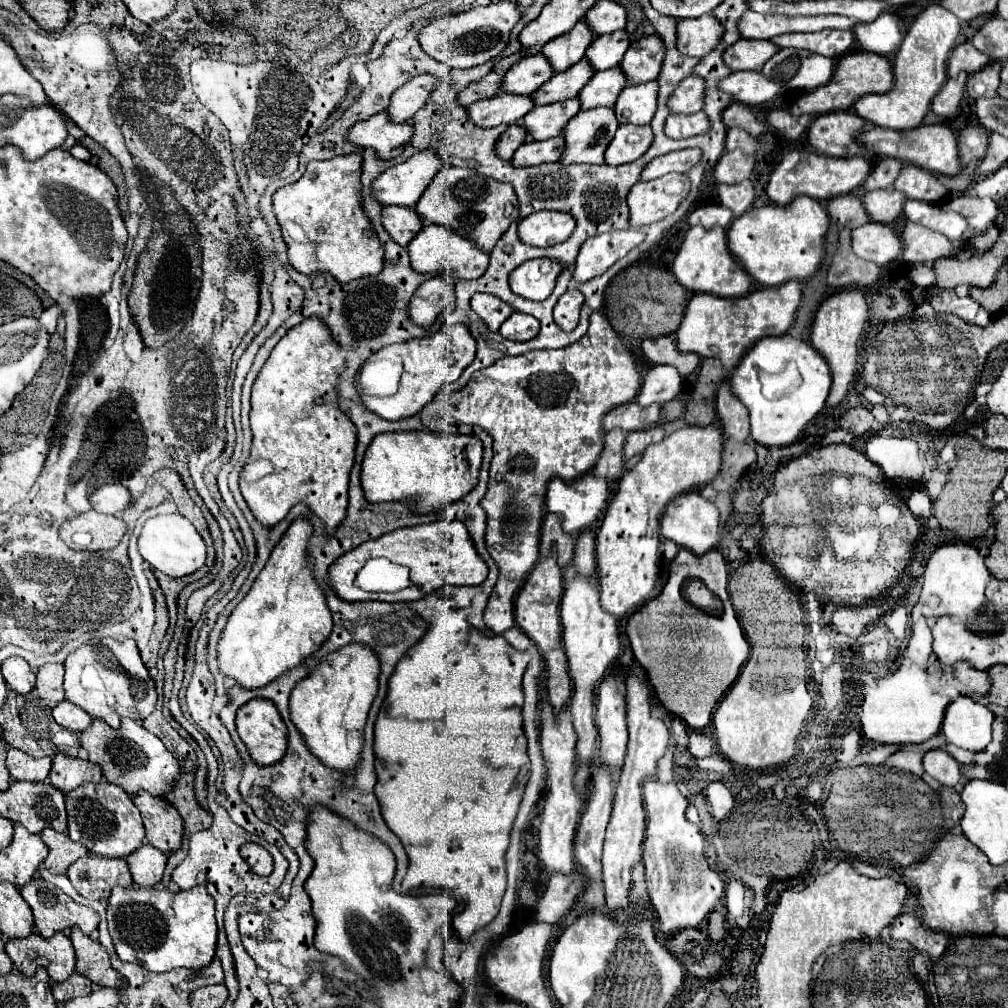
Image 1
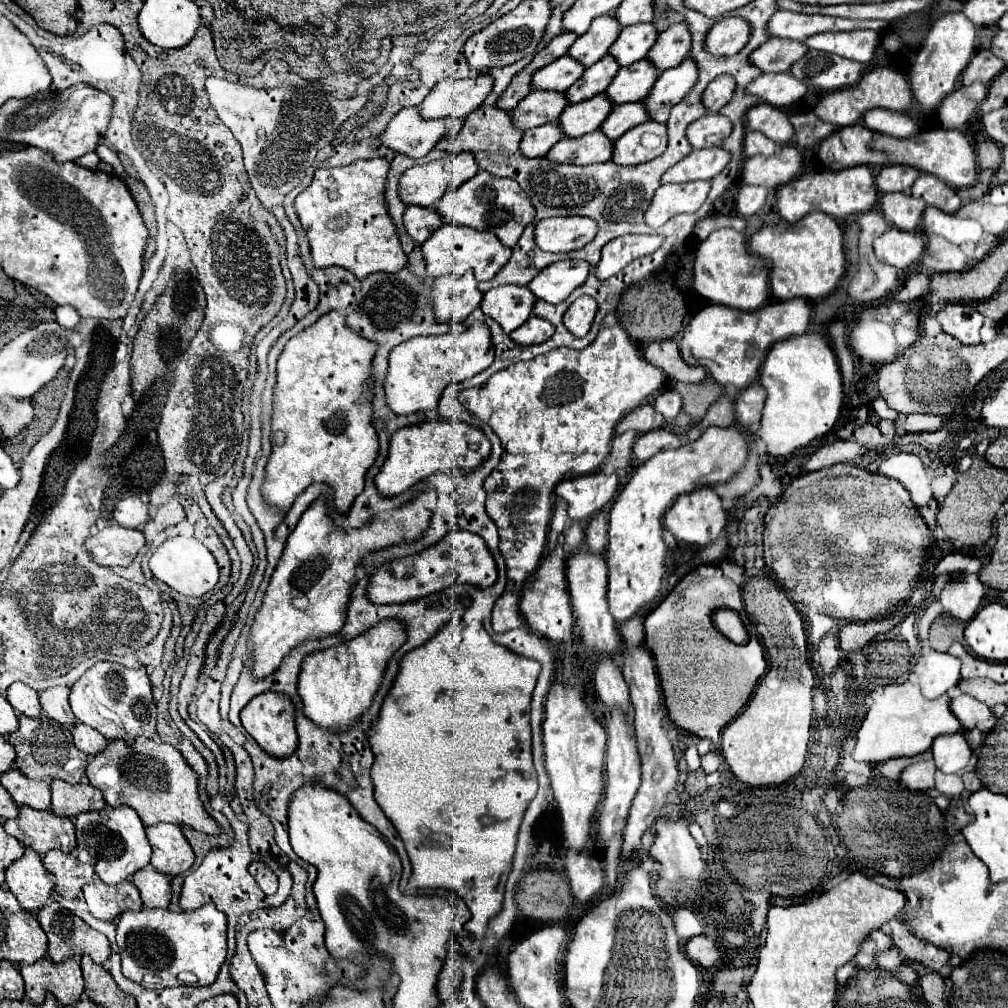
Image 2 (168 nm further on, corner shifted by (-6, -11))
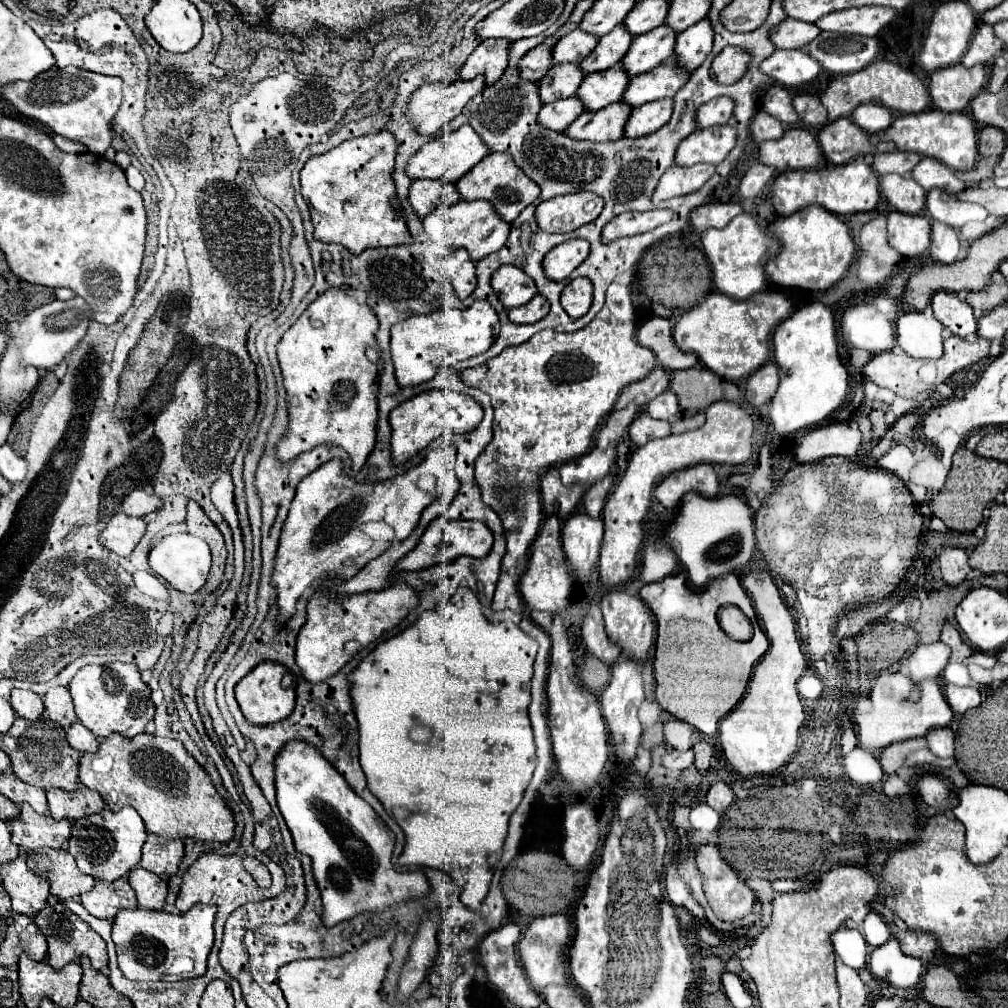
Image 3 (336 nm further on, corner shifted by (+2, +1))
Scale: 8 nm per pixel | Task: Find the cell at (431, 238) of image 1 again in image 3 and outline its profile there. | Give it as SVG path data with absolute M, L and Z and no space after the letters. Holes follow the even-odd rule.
M462 199L456 205L436 207L430 215L422 219L422 223L440 257L456 251L458 247L466 247L472 261L480 261L482 257L502 249L510 233L510 225L494 211L494 205L486 203L484 199L476 199L476 201Z

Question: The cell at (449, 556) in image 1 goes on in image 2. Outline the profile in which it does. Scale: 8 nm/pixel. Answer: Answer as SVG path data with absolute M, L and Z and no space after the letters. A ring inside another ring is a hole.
M452 531L442 537L436 545L414 553L406 559L388 561L372 573L368 581L368 601L376 605L394 605L394 603L412 603L426 595L438 593L456 583L468 583L480 589L490 587L496 581L496 563L482 537L470 531Z

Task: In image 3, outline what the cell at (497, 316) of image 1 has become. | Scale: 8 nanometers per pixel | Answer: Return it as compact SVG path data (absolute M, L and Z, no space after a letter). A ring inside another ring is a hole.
M502 265L492 275L492 287L506 309L520 307L536 295L534 279L514 265Z

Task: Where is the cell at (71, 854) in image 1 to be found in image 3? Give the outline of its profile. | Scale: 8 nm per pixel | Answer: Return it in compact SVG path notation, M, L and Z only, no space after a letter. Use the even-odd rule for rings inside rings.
M38 849L28 853L26 863L34 875L50 883L50 893L60 901L80 897L82 893L92 891L96 883L90 875L84 875L76 867L74 857L62 849Z

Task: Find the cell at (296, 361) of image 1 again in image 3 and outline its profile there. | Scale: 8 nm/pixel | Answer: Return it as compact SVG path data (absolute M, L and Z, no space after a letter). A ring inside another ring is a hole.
M328 289L326 293L322 293L314 303L308 305L308 309L302 313L302 317L284 333L280 345L278 345L278 361L280 361L280 367L282 367L282 375L284 375L284 387L286 387L286 393L288 393L288 411L290 411L290 425L288 425L288 433L284 435L284 439L278 443L278 457L282 461L292 461L296 459L300 453L304 451L310 451L314 449L316 445L322 445L322 443L336 443L340 445L342 449L348 451L350 459L352 459L352 469L354 471L360 471L362 465L366 463L370 451L374 449L374 443L376 443L376 421L378 421L378 367L374 363L368 361L366 357L366 347L368 345L376 345L376 333L378 329L378 317L374 315L372 307L368 307L366 303L358 303L354 297L346 295L342 289Z

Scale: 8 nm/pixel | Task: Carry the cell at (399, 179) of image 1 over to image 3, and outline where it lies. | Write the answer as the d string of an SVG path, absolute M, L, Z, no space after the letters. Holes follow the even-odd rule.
M466 123L460 129L446 133L440 139L432 139L426 145L422 145L422 149L410 159L406 173L412 179L440 179L440 177L444 177L444 179L456 183L476 163L480 163L488 153L490 153L490 149L486 149L486 143L482 143L480 135L476 131L472 131L472 127Z

